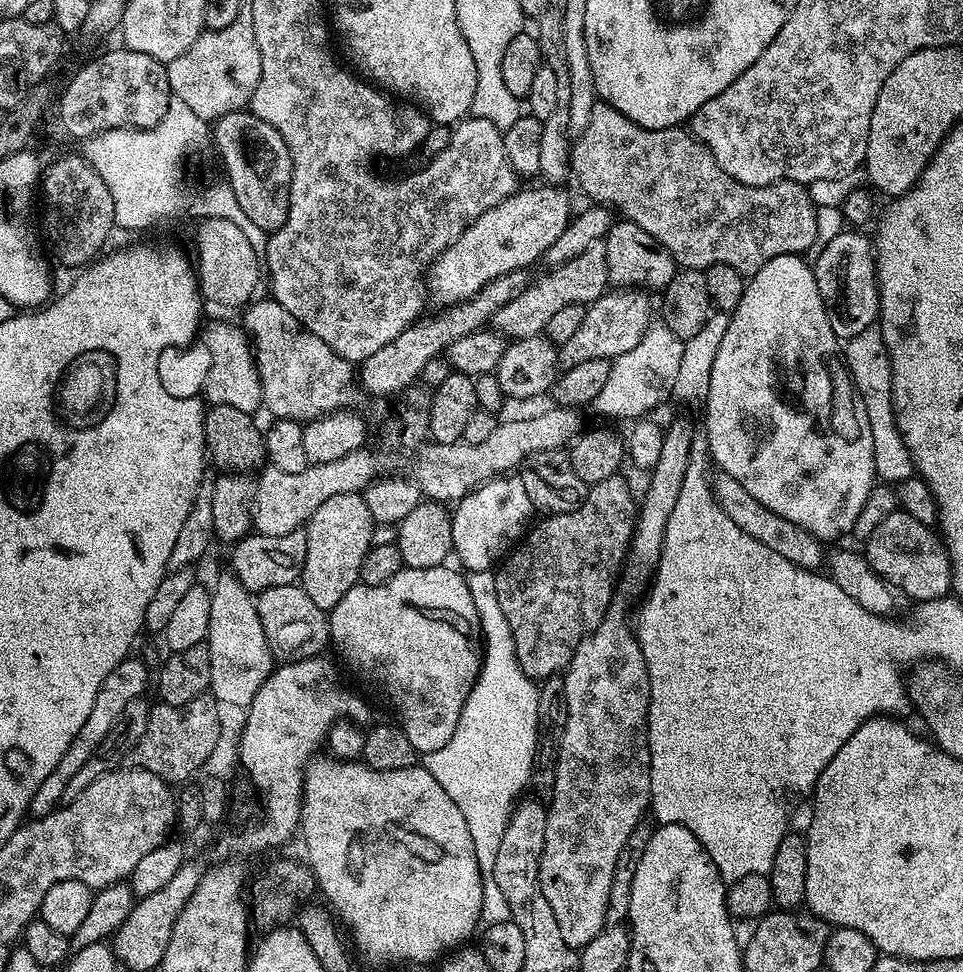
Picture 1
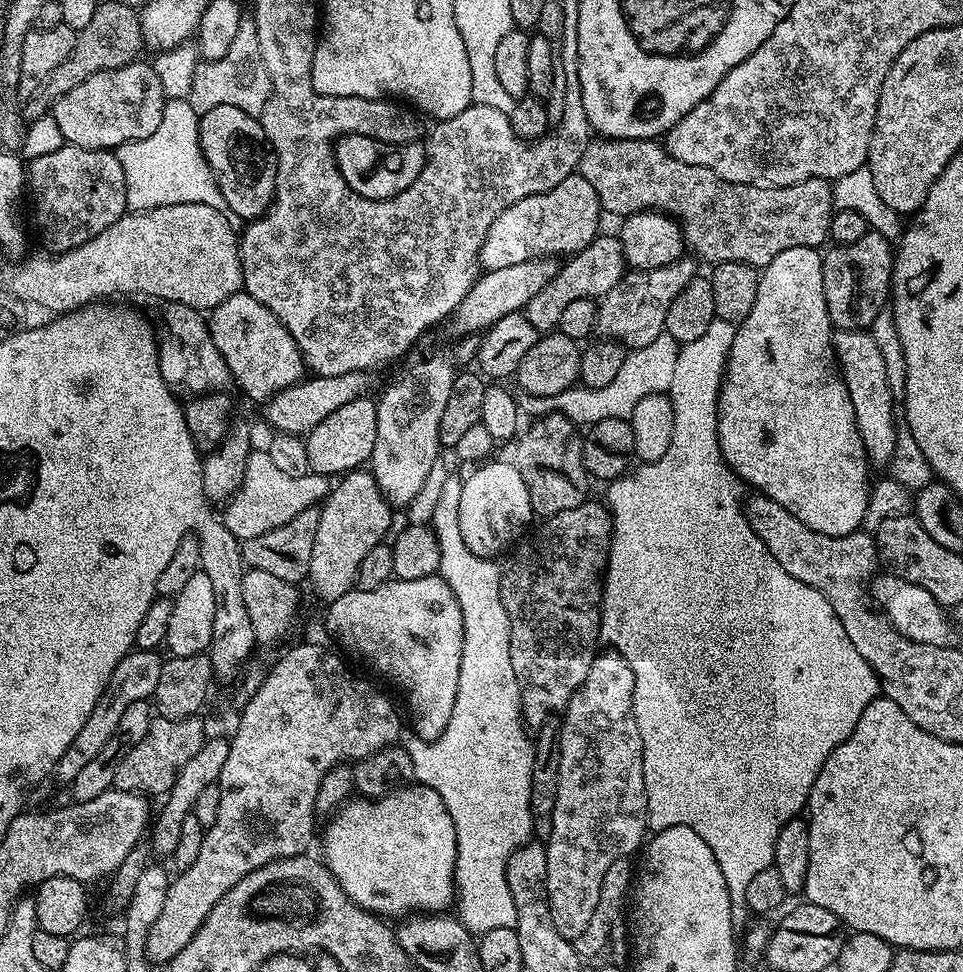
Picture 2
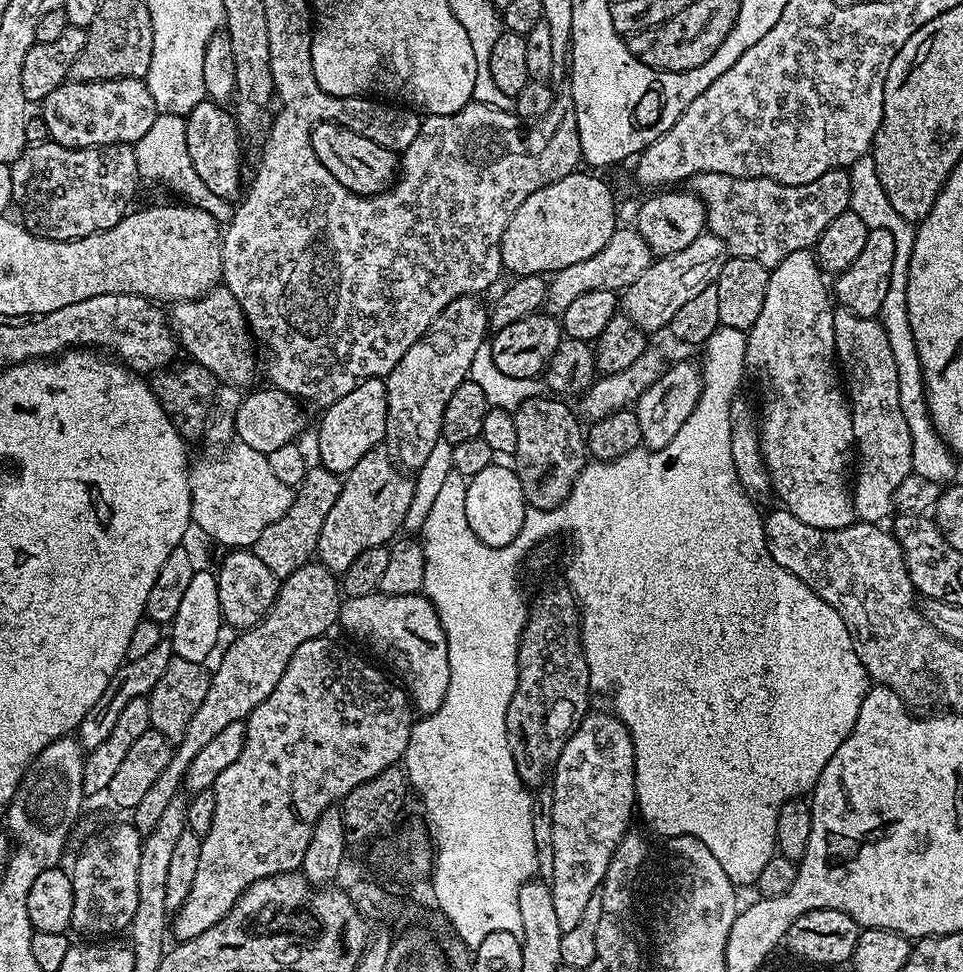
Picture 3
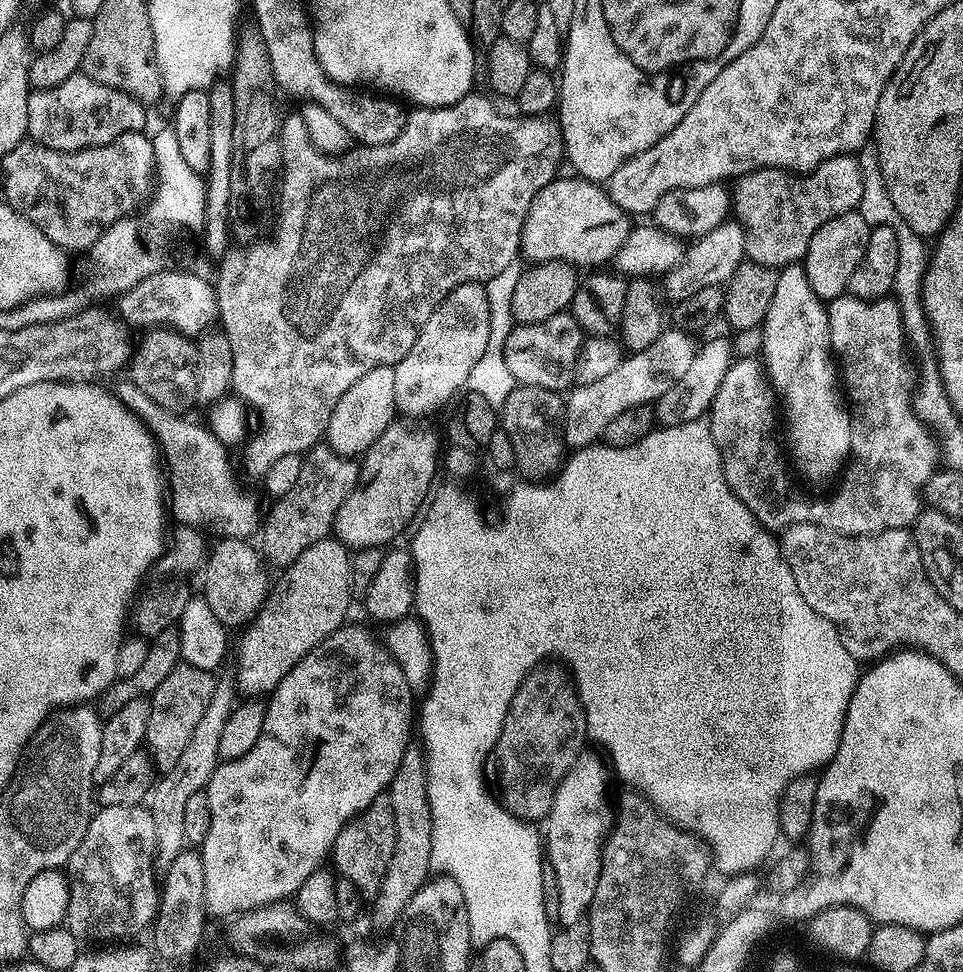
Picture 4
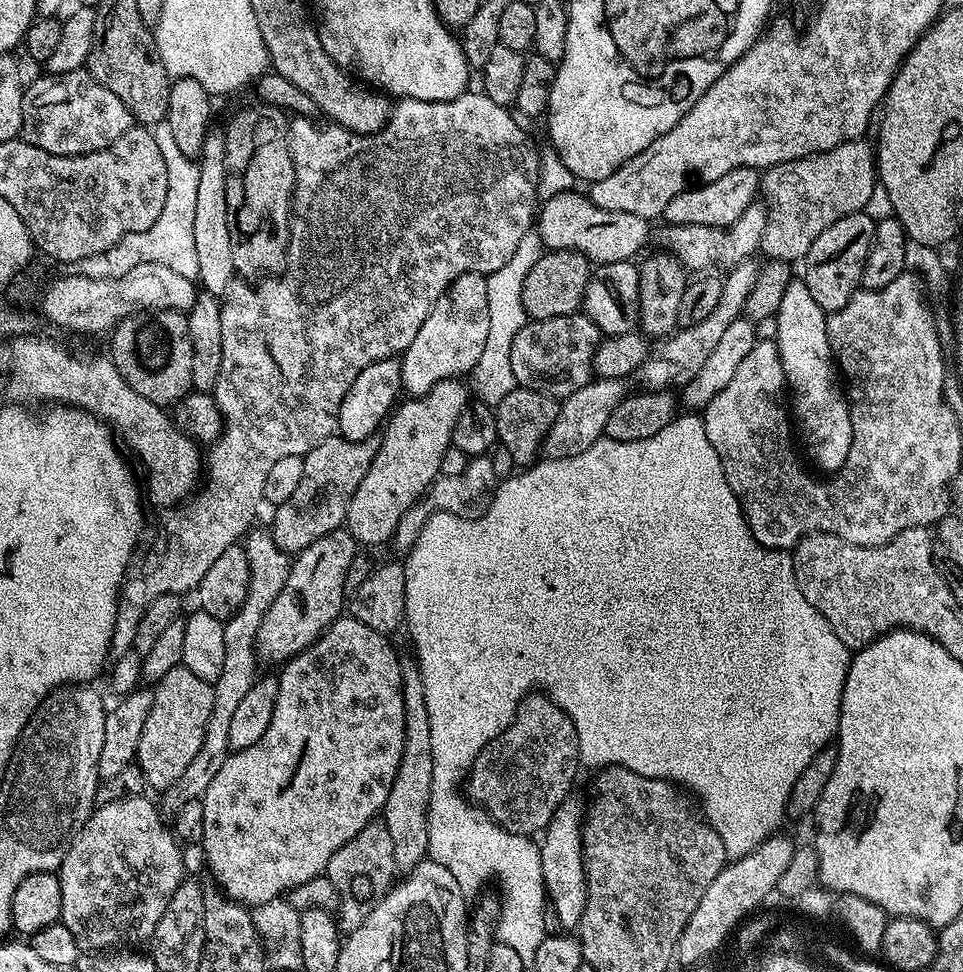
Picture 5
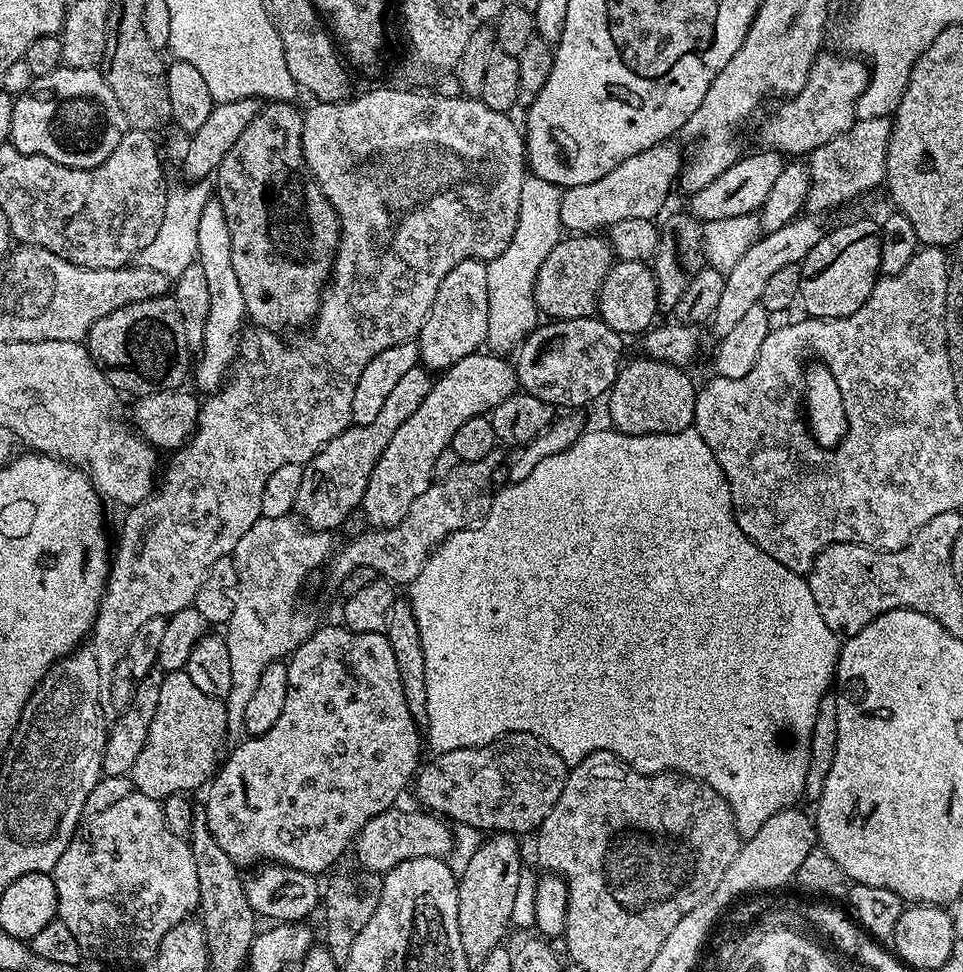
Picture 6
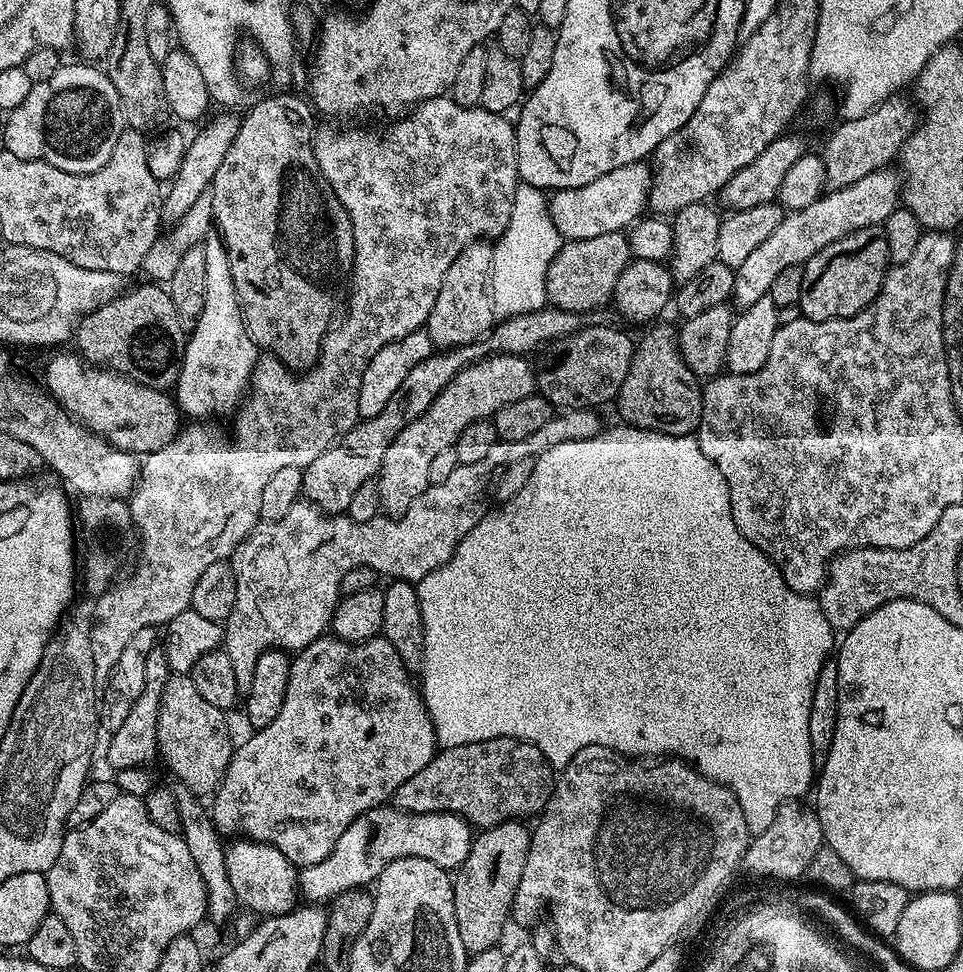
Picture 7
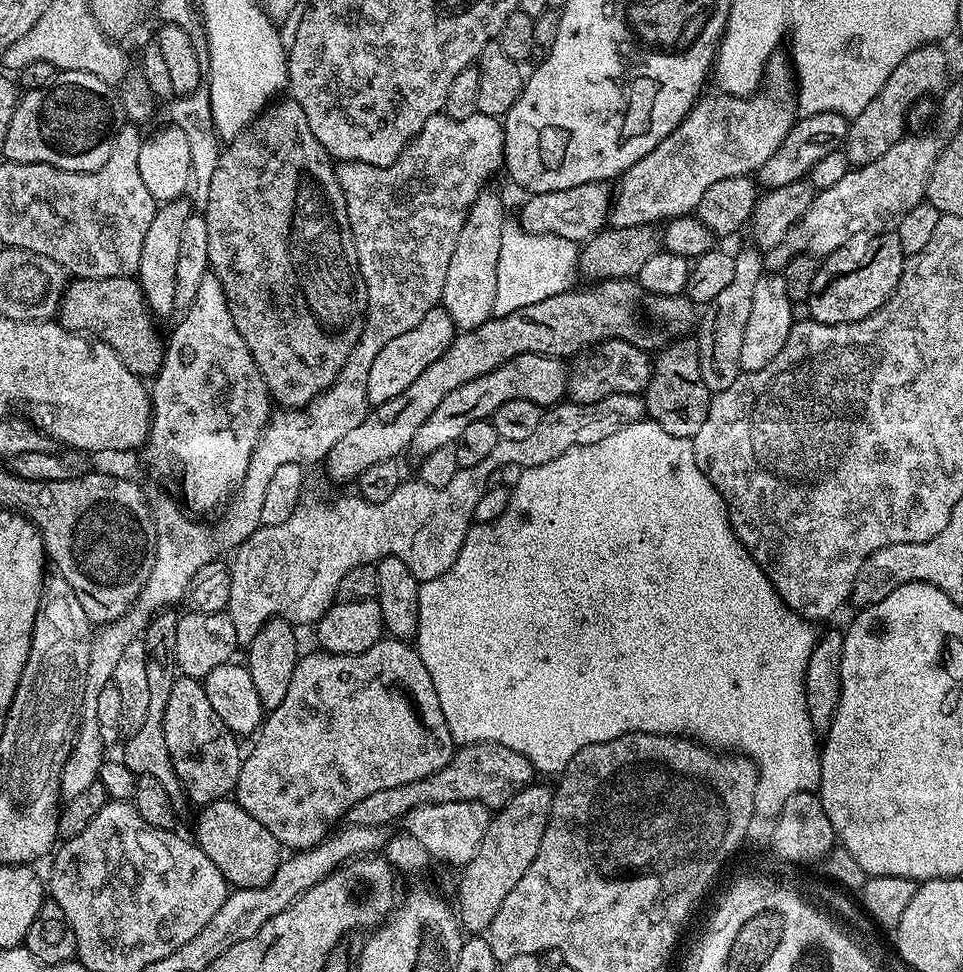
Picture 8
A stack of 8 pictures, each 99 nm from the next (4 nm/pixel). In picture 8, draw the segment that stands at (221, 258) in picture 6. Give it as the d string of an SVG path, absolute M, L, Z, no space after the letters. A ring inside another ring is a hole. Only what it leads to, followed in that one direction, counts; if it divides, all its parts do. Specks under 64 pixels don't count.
M211 270L198 286L198 298L181 316L172 337L167 337L164 361L150 384L152 425L142 455L154 471L164 476L177 472L185 502L196 512L208 512L227 505L246 478L256 443L270 419L270 397L246 342L242 342L242 334L234 326L226 294Z

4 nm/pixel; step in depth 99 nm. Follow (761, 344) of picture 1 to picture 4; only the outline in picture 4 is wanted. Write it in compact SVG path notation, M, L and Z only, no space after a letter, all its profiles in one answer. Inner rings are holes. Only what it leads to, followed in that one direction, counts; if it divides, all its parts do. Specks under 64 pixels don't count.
M797 262L788 265L787 268L781 268L778 272L778 286L774 290L774 302L770 302L770 310L766 310L766 318L762 325L764 333L764 347L762 349L762 363L767 371L768 379L775 391L778 393L779 399L782 401L782 420L788 423L788 440L792 443L792 456L790 452L790 460L796 468L808 480L828 480L831 476L839 477L842 469L845 467L846 461L849 459L850 453L854 447L854 416L850 411L849 401L846 399L845 393L842 391L841 381L832 373L832 360L834 364L834 353L832 351L832 339L830 338L830 330L828 329L828 310L825 301L820 299L818 294L814 294L814 290L810 286L810 282L806 278L806 270L803 263Z

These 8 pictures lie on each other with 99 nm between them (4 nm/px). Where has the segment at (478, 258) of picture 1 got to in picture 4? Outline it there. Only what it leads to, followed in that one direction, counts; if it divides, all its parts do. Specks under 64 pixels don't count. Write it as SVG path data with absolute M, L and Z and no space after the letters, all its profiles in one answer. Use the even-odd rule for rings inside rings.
M575 174L568 177L551 180L534 198L530 210L526 214L524 229L520 235L520 250L523 259L532 264L541 264L551 260L565 260L577 269L592 270L615 257L616 251L622 247L628 233L631 232L632 222L627 213L624 213L612 199L607 191L597 181L585 180Z

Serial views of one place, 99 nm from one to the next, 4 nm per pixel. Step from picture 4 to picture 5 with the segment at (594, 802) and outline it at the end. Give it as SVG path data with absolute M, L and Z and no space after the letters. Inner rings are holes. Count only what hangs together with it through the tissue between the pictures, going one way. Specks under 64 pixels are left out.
M575 798L565 800L558 806L554 818L544 829L542 839L539 841L546 900L549 905L552 905L566 930L579 929L582 910L586 910L588 879L584 869L584 847L582 846L585 815L585 809Z

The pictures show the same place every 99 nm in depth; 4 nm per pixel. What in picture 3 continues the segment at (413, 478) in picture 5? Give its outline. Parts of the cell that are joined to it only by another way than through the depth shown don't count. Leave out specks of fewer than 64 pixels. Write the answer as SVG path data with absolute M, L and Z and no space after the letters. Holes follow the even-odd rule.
M387 447L367 452L358 466L343 477L338 502L334 502L330 514L326 514L326 522L322 522L316 547L319 563L335 574L343 574L358 554L391 545L416 496L416 484L407 475L411 476L392 459Z

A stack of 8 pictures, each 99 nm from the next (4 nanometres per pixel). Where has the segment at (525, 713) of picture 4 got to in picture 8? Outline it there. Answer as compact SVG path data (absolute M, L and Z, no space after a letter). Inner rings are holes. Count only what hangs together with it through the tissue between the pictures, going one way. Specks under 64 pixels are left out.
M465 744L452 753L450 762L434 774L418 782L399 784L386 790L378 790L362 798L351 808L346 817L349 825L367 828L384 828L391 820L407 817L418 806L441 804L442 802L478 802L489 810L499 810L529 784L533 783L532 763L501 744Z

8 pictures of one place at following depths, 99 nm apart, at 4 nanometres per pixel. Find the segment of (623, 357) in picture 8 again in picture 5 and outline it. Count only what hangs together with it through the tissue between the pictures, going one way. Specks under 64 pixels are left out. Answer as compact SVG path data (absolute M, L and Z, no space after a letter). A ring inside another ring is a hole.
M583 314L533 320L524 324L522 330L514 334L514 342L510 346L510 366L514 370L517 385L537 388L539 392L547 392L557 398L571 395L594 379L592 363L601 339L602 334L598 326L594 326L594 322L590 322L590 318Z

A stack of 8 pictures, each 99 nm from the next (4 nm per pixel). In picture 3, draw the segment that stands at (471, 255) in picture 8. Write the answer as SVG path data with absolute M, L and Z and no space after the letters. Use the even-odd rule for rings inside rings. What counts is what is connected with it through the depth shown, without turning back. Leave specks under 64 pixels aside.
M479 295L454 298L386 377L386 447L392 459L405 469L422 467L431 458L436 443L441 443L446 402L450 402L450 394L458 390L460 383L468 379L470 362L478 354L478 346L486 342L490 332L489 309L480 300L483 299Z

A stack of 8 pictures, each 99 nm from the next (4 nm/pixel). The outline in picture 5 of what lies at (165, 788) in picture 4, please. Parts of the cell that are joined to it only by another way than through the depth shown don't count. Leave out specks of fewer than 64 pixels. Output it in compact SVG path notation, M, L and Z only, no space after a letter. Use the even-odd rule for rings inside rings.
M249 531L242 544L246 562L250 562L250 586L246 602L242 602L239 610L224 624L226 659L222 661L222 674L214 681L214 710L210 712L210 722L206 722L206 738L202 738L198 755L194 757L194 762L190 762L190 766L186 766L182 778L178 778L174 786L163 789L162 808L168 814L175 814L188 800L197 799L206 790L206 786L210 786L214 774L222 770L222 762L226 762L230 755L230 721L238 711L238 702L242 702L246 690L250 690L250 686L258 678L256 635L262 624L263 615L269 610L270 604L274 602L274 598L278 596L283 583L286 582L290 556L276 545L274 538L267 531L256 531Z

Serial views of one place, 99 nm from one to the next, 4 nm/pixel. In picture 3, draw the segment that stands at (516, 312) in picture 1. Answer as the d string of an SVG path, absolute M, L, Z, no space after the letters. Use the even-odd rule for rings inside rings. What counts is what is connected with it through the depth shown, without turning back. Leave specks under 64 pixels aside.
M617 227L610 242L606 242L606 246L602 246L602 250L594 254L594 258L574 262L574 266L566 266L548 280L547 311L557 318L563 317L566 306L571 306L579 296L588 293L589 290L610 290L619 293L637 281L653 261L650 246L646 246L642 234L638 234L635 227Z

